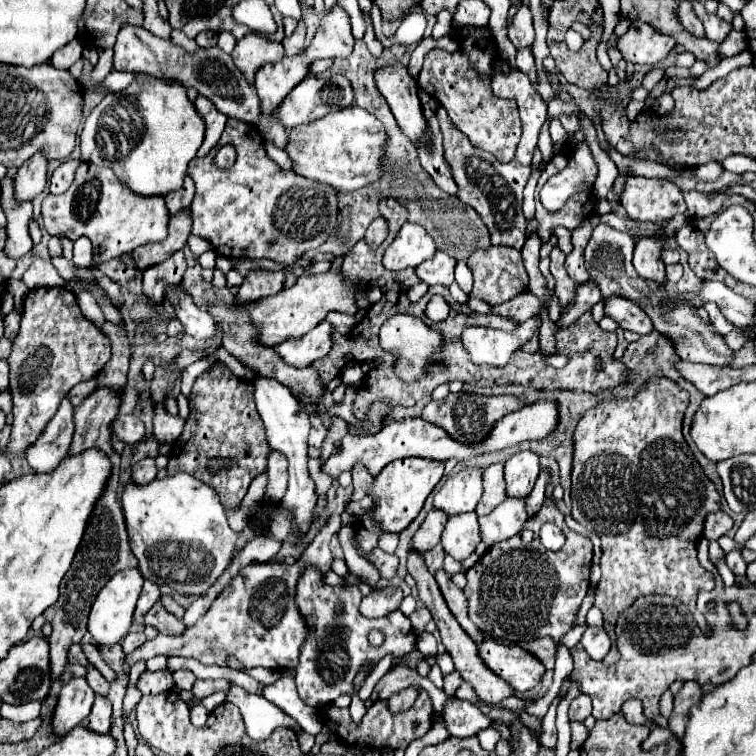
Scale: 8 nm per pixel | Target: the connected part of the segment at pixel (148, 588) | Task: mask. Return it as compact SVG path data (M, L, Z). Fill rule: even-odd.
M145 580L145 586L143 586L143 592L141 592L141 596L139 596L137 610L135 610L135 618L139 618L139 624L143 624L145 614L153 608L153 604L159 600L159 596L161 596L159 588L157 588L153 582Z

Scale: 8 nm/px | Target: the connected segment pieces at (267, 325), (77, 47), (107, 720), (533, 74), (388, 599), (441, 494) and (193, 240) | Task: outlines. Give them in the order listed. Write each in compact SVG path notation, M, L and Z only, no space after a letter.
M325 272L325 274L315 274L315 276L299 276L297 284L289 290L283 290L275 296L253 300L253 302L237 302L239 310L245 310L257 330L257 344L275 348L285 340L291 338L301 338L307 334L313 326L325 320L329 310L346 313L354 316L357 313L357 306L353 300L353 290L357 286L349 284L341 274L335 272Z
M71 40L67 46L59 48L59 50L53 54L51 64L53 64L55 68L59 68L59 70L69 70L69 66L71 66L75 60L81 58L81 50L83 50L81 42L79 42L79 40Z
M97 694L95 704L91 708L91 714L81 724L93 732L109 734L109 730L111 730L111 702Z
M524 48L521 52L517 52L517 60L515 62L517 62L517 68L529 76L531 86L537 88L539 80L537 80L537 70L535 70L535 58L533 58L531 51L531 48Z
M385 587L365 596L361 602L361 614L367 618L379 618L393 610L397 610L403 600L403 592L399 588Z
M463 468L461 472L449 476L441 490L433 498L433 506L445 510L449 516L459 512L475 510L483 494L483 470Z
M189 236L189 240L187 240L187 246L191 248L191 252L195 254L195 256L201 256L203 252L207 252L207 250L213 250L213 247L207 240L203 240L203 238L199 238L199 236Z

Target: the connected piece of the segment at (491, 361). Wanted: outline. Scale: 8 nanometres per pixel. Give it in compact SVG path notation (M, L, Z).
M533 316L519 324L515 332L467 326L463 330L463 346L475 364L505 366L517 350L521 350L541 330L541 316Z

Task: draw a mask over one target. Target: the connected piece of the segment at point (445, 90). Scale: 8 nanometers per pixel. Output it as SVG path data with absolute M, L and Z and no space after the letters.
M433 48L425 56L425 64L417 80L425 92L435 96L439 104L447 108L455 126L463 134L467 134L477 148L495 154L495 158L500 162L507 163L512 160L522 133L517 104L514 100L495 96L489 86L489 78L477 74L469 66L467 58L461 58L461 54L457 52L451 54L451 52Z

